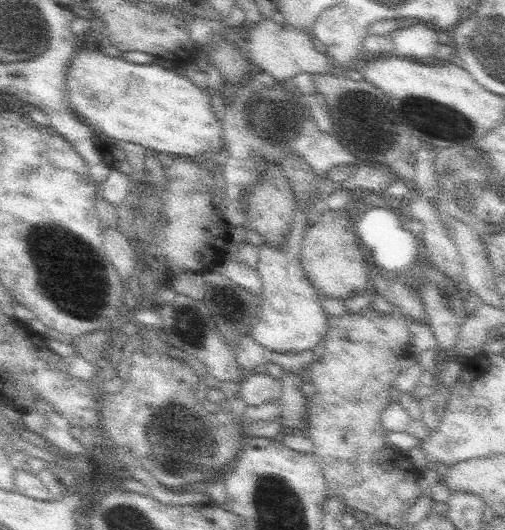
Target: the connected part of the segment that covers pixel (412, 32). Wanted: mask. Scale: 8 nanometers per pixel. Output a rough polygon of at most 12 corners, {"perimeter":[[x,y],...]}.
{"perimeter":[[417,22],[389,32],[395,56],[425,60],[439,50],[437,28]]}

